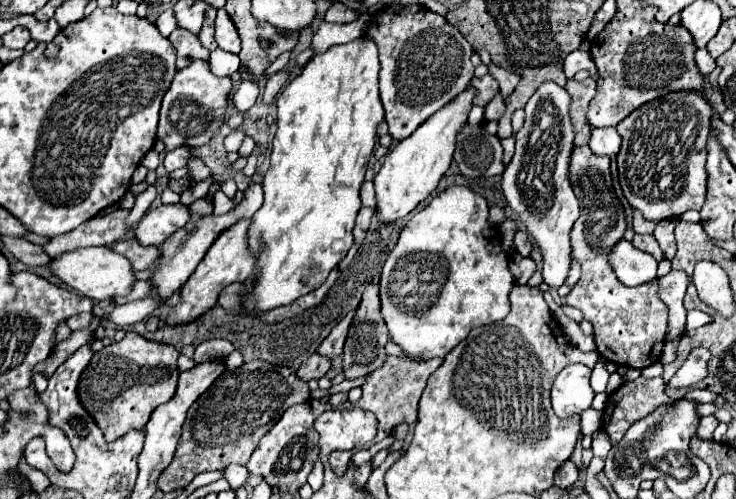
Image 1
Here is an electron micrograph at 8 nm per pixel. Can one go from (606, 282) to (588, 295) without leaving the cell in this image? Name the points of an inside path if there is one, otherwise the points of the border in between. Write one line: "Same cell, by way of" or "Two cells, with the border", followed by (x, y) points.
Same cell, by way of (597, 294)

